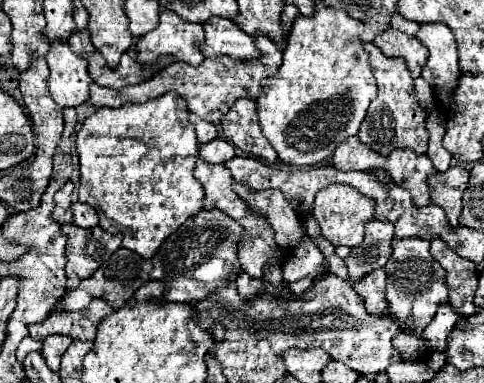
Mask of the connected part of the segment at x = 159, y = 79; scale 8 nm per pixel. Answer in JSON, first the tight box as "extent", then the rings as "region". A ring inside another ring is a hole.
{"extent":[86,35,282,125],"region":[[[254,35],[254,43],[256,43],[256,49],[262,53],[262,57],[254,59],[252,63],[236,63],[236,59],[228,59],[226,55],[220,55],[220,59],[204,59],[196,67],[186,65],[186,63],[172,63],[172,65],[160,69],[152,79],[148,79],[140,85],[110,89],[110,87],[102,87],[98,83],[90,83],[90,97],[86,103],[94,105],[94,107],[104,107],[104,105],[120,107],[124,103],[144,103],[144,101],[164,95],[168,91],[178,91],[178,95],[188,101],[188,109],[192,113],[196,113],[200,119],[204,119],[208,123],[218,125],[220,119],[224,117],[224,113],[228,113],[228,107],[232,107],[232,103],[236,99],[240,99],[240,97],[256,99],[258,91],[260,91],[260,81],[264,77],[274,75],[274,71],[282,63],[282,49],[278,47],[276,41],[272,41],[266,35]]]}

